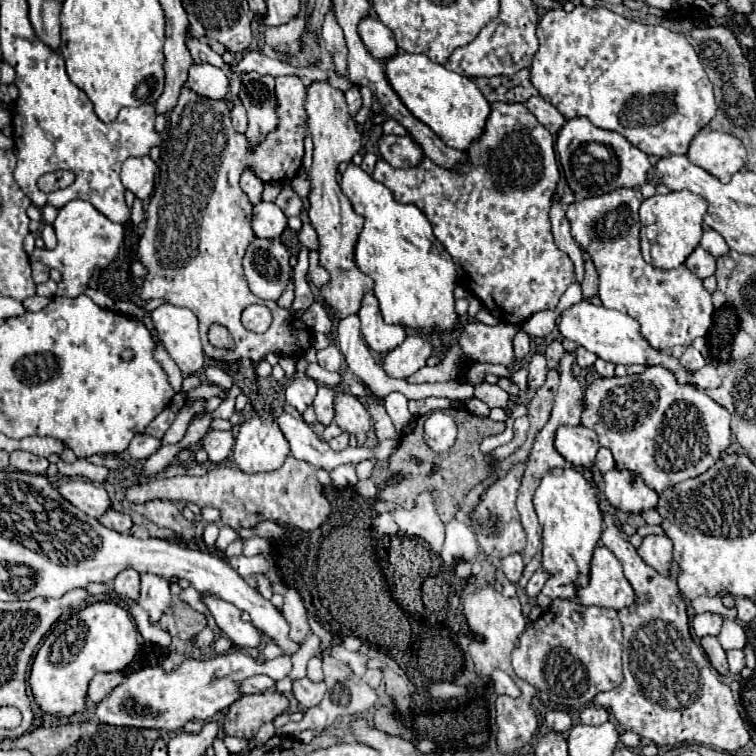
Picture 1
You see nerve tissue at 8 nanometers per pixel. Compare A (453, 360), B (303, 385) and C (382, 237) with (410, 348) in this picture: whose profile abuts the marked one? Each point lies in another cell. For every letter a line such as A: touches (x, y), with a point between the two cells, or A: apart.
A: touches (416, 371)
B: apart
C: touches (421, 334)

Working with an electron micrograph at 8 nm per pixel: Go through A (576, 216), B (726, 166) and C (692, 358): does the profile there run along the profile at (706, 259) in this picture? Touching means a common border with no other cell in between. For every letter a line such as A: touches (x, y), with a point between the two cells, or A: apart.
A: touches (692, 271)
B: apart
C: apart

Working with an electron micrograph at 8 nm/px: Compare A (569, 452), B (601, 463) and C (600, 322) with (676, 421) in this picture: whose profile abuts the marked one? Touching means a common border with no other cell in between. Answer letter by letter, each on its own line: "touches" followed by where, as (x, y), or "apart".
A: touches (594, 431)
B: touches (612, 454)
C: touches (675, 377)

